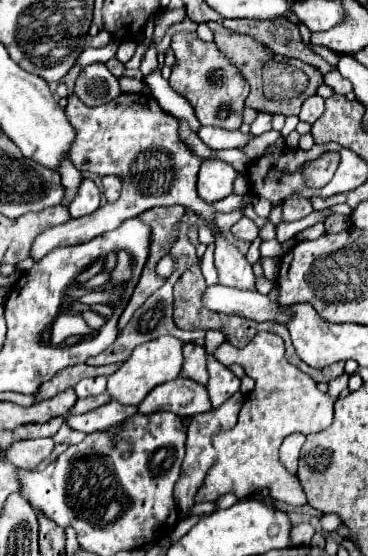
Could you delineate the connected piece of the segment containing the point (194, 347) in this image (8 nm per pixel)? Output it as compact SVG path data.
M184 344L184 368L182 376L190 378L198 384L208 382L208 370L206 370L206 350L200 344Z

